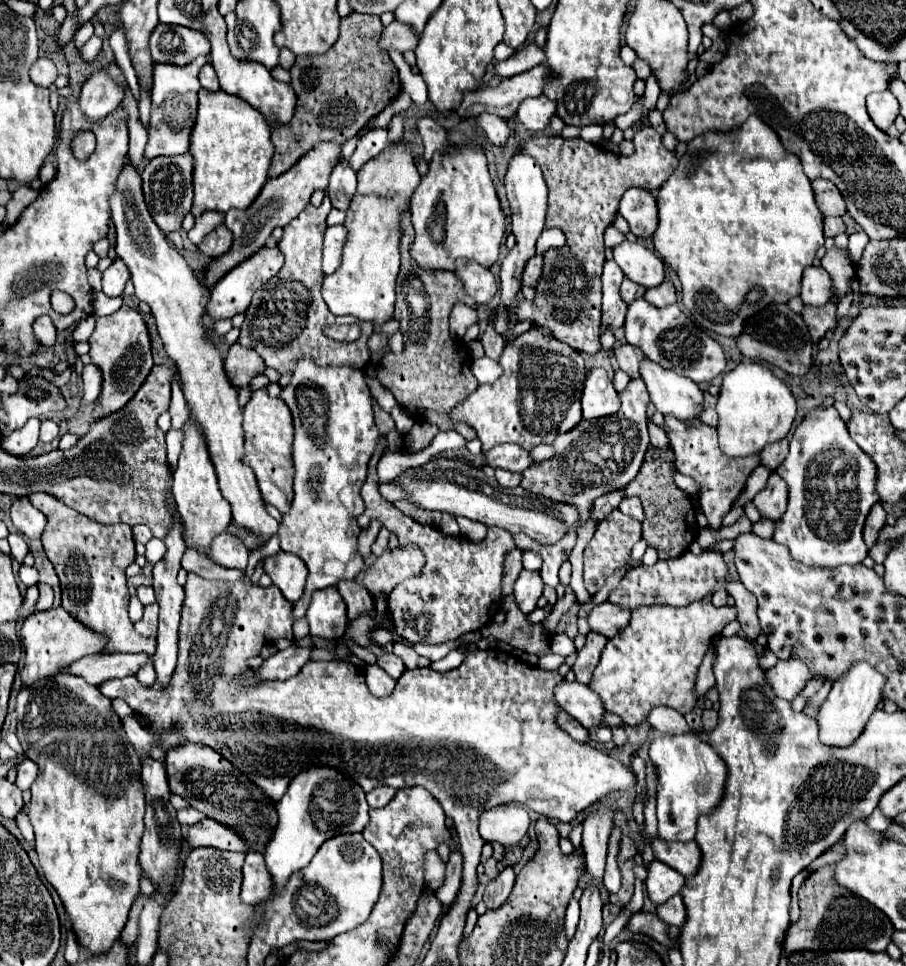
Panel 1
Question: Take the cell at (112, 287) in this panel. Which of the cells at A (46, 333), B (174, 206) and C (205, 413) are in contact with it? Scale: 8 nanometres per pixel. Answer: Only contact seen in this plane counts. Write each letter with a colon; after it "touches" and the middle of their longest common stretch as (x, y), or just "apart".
A: apart
B: apart
C: touches (126, 266)

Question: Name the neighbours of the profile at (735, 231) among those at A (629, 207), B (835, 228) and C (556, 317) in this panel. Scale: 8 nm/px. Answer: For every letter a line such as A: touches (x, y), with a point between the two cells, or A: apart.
A: touches (657, 217)
B: touches (822, 227)
C: touches (670, 175)

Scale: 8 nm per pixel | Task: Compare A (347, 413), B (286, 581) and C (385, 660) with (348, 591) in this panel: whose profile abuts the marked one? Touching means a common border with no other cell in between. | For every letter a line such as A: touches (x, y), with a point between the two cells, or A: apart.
A: touches (345, 578)
B: apart
C: apart

